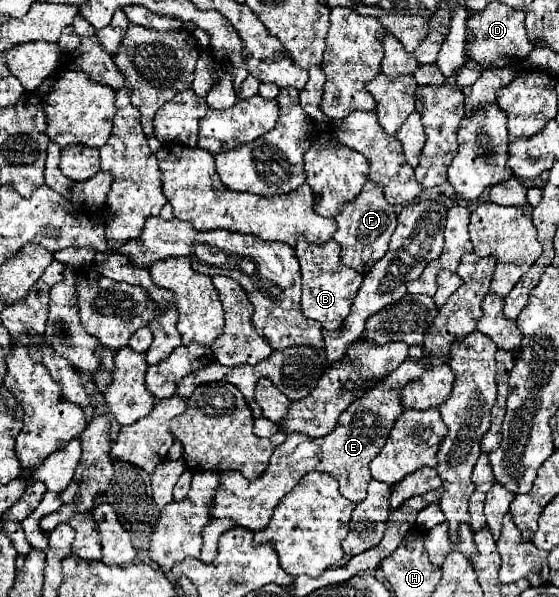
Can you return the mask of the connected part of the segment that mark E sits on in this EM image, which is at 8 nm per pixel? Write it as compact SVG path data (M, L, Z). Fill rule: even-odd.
M408 358L402 362L392 374L388 374L382 382L370 388L360 400L354 400L344 414L340 416L332 434L322 438L310 438L308 434L286 434L286 442L280 444L264 474L256 480L246 480L242 474L236 472L222 472L220 486L216 490L212 518L228 518L234 520L238 526L248 526L250 530L264 530L272 518L272 510L276 504L300 482L300 478L312 470L326 472L334 476L340 484L340 494L352 502L360 502L366 498L366 486L372 480L370 462L380 454L396 418L404 412L402 406L402 388L426 370L424 362L414 362Z

